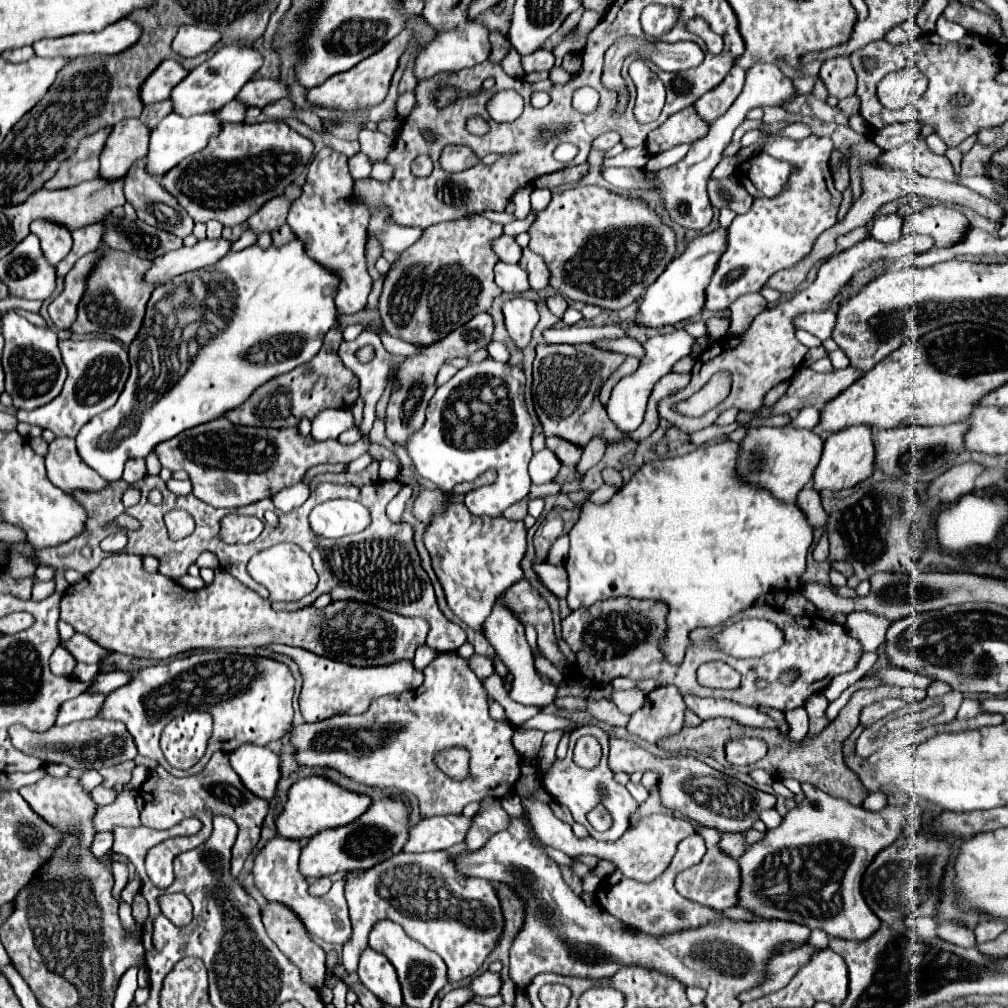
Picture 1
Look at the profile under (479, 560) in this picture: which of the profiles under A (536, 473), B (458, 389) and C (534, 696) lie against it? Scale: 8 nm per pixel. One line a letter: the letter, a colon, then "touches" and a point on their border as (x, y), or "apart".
A: apart
B: touches (479, 515)
C: touches (489, 613)

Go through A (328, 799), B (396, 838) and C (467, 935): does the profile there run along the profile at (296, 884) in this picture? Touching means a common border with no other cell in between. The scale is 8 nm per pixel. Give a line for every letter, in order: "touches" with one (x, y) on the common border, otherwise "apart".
A: touches (291, 838)
B: touches (298, 863)
C: touches (348, 912)

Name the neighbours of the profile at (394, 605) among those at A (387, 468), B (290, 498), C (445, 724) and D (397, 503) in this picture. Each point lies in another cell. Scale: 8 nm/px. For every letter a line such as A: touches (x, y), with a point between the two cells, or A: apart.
A: touches (388, 479)
B: touches (294, 508)
C: touches (446, 651)
D: touches (387, 505)

